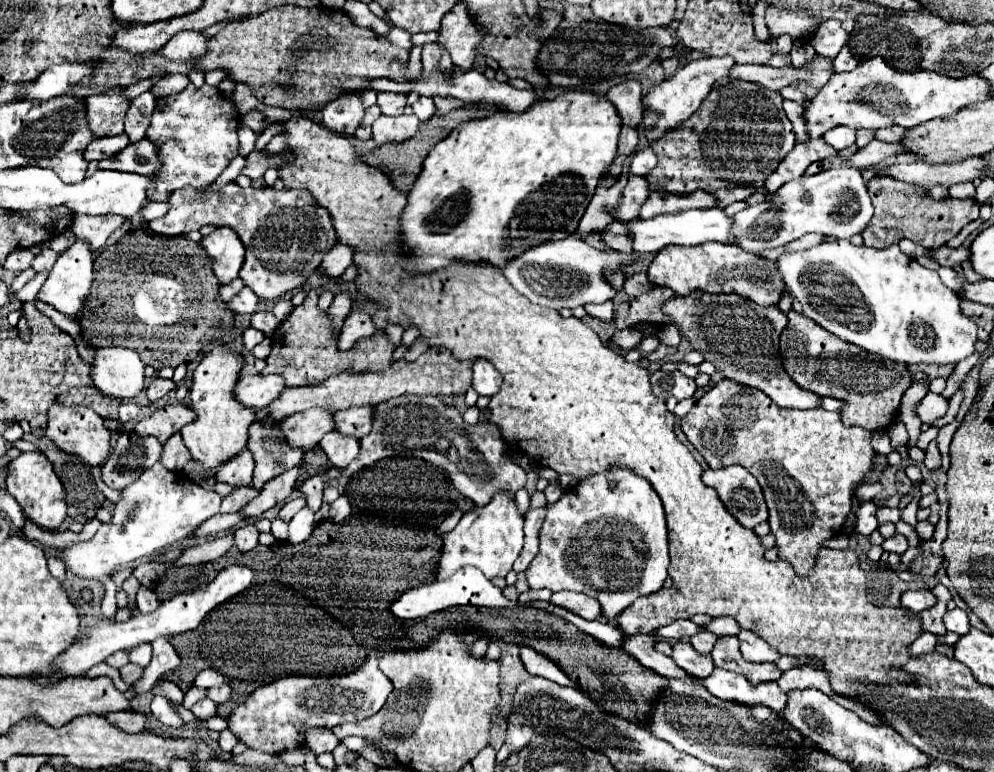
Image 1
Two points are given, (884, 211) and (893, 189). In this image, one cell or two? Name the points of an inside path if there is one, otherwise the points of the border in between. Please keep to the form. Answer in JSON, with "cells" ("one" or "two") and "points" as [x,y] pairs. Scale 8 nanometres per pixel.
{"cells":"one","points":[[888,200]]}

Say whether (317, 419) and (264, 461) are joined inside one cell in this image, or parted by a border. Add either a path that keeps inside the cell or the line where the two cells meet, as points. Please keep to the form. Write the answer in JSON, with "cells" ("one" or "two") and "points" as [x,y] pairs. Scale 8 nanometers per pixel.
{"cells":"two","points":[[279,423],[282,437],[285,437],[287,444],[294,449],[302,450],[304,453]]}

